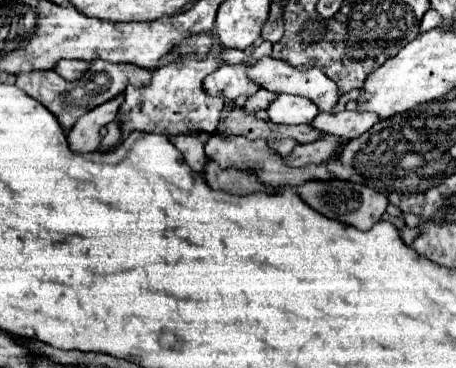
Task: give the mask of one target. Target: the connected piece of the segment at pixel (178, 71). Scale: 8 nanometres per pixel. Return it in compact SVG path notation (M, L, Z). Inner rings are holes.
M212 32L214 46L206 60L198 58L182 58L176 64L162 66L152 72L152 84L148 88L134 88L128 86L124 92L124 104L120 106L120 112L116 116L120 128L122 128L122 140L126 140L132 132L156 132L164 136L198 136L198 134L214 134L220 122L220 114L224 110L224 98L208 96L202 90L202 80L214 72L218 66L222 66L220 60L220 44L218 36Z

